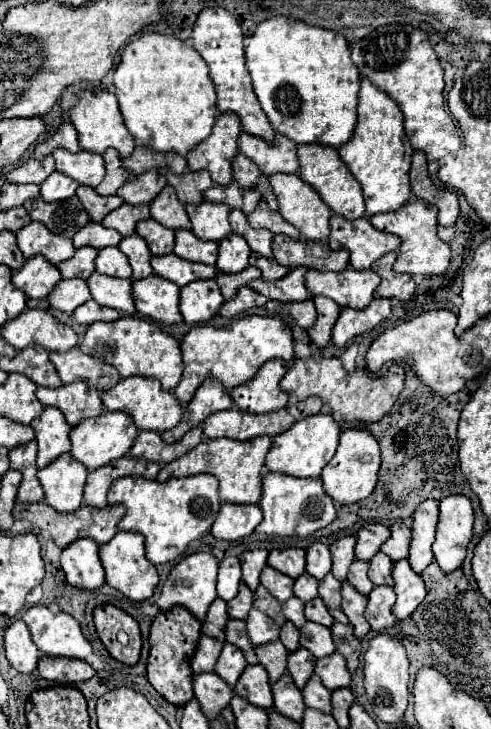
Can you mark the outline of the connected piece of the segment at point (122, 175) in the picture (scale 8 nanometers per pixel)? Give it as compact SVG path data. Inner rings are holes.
M108 148L104 152L104 162L106 162L106 176L104 176L102 184L96 188L96 192L100 196L112 196L112 194L116 194L118 188L122 188L128 182L130 174L122 168L120 154L114 148Z

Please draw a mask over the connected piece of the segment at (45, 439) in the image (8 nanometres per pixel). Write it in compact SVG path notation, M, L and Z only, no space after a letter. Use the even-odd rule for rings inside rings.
M44 408L30 426L38 442L38 468L46 468L70 450L70 426L58 408Z

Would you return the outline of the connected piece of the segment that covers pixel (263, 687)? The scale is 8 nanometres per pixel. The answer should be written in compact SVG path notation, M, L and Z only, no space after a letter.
M260 664L246 666L238 684L234 686L234 692L258 708L264 708L264 710L272 708L270 680L268 680L266 670Z

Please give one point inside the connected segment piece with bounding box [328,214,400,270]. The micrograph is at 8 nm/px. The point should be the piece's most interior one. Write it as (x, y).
(366, 244)

